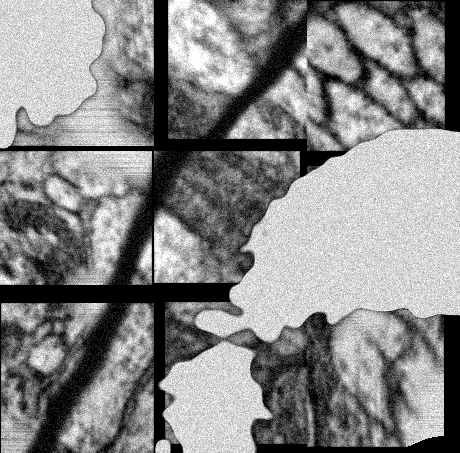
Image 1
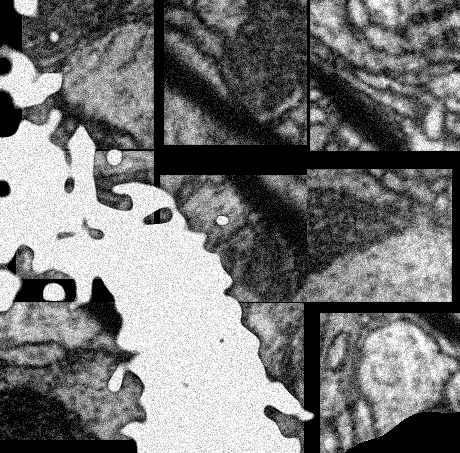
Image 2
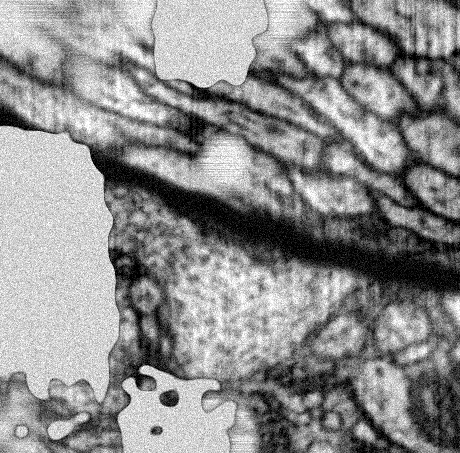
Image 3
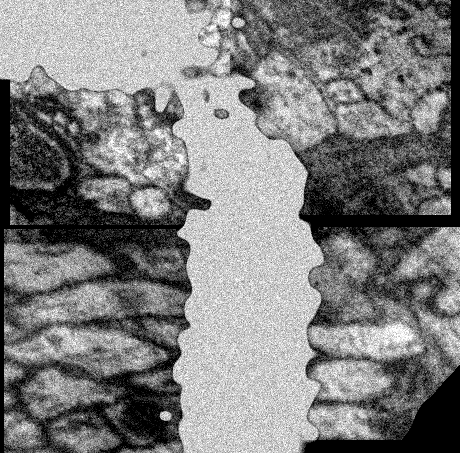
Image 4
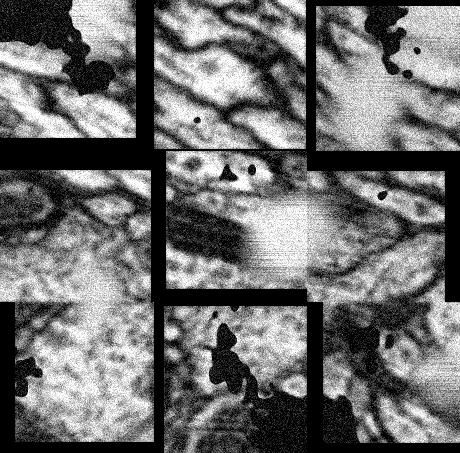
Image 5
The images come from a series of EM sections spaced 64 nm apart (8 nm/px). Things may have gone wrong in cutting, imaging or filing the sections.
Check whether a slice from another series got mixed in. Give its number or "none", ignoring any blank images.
2

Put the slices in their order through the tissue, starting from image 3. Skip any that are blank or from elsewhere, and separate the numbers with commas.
3, 5, 4, 1

